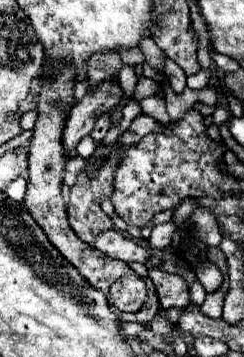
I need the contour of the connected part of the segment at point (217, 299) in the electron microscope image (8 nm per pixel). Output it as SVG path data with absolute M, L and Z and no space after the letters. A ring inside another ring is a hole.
M224 278L224 284L220 286L220 290L210 292L204 300L204 304L200 306L202 314L208 314L210 318L220 318L222 316L222 304L224 304L224 296L228 292L228 280Z

